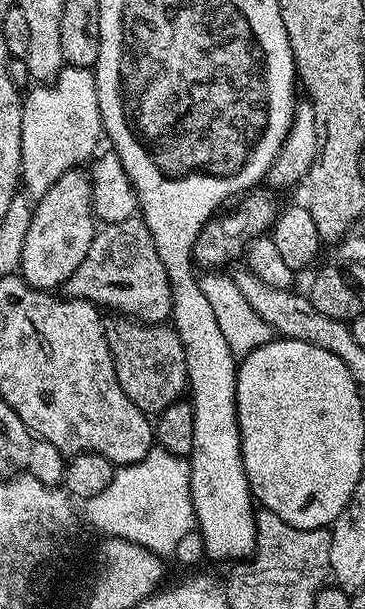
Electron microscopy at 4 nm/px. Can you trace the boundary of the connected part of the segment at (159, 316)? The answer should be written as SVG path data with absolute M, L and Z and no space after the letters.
M138 216L130 217L128 221L104 224L96 232L85 259L81 259L81 265L77 267L77 271L73 271L73 275L69 275L67 281L63 282L61 289L68 298L90 301L100 310L111 309L107 311L114 311L125 317L134 317L137 321L163 323L171 315L171 273L161 261L161 255L157 253L157 247L153 243L147 224Z

